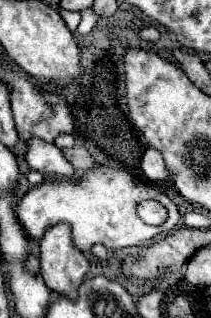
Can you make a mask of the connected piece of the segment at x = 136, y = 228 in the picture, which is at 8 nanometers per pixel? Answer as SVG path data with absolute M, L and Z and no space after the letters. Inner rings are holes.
M97 165L93 171L89 171L79 183L75 181L59 181L59 183L41 183L29 189L25 197L17 201L17 221L23 227L23 231L29 235L29 241L39 245L41 237L55 227L57 223L67 223L71 227L71 239L77 245L79 251L89 253L91 245L103 243L109 249L123 249L131 245L147 245L155 235L171 231L179 221L179 211L175 203L163 195L161 191L153 189L147 183L137 181L131 173L113 169L107 165ZM141 201L159 201L165 205L169 217L161 225L147 225L137 215L137 205Z

